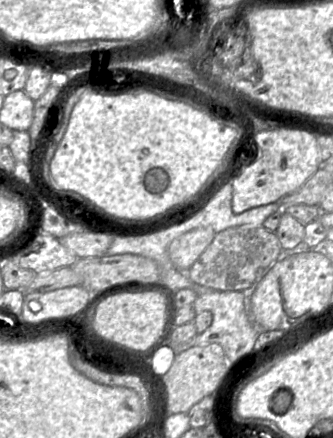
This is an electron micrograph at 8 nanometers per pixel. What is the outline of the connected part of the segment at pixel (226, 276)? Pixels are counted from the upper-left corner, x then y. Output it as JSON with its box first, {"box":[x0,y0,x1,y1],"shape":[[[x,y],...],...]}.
{"box":[186,225,281,290],"shape":[[[263,225],[233,226],[215,233],[211,243],[186,272],[192,281],[211,289],[245,290],[261,276],[265,268],[278,259],[280,252],[281,245],[275,232]]]}

